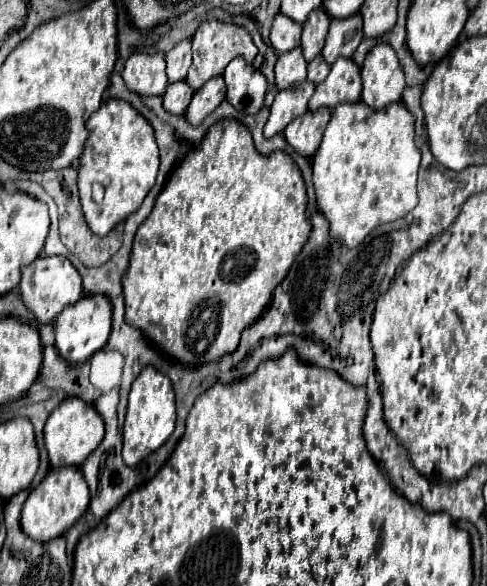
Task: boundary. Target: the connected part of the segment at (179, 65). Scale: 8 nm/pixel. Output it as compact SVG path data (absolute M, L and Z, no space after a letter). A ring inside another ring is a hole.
M185 39L181 43L177 43L167 55L167 77L169 83L177 83L177 81L185 81L187 71L191 67L191 41Z

